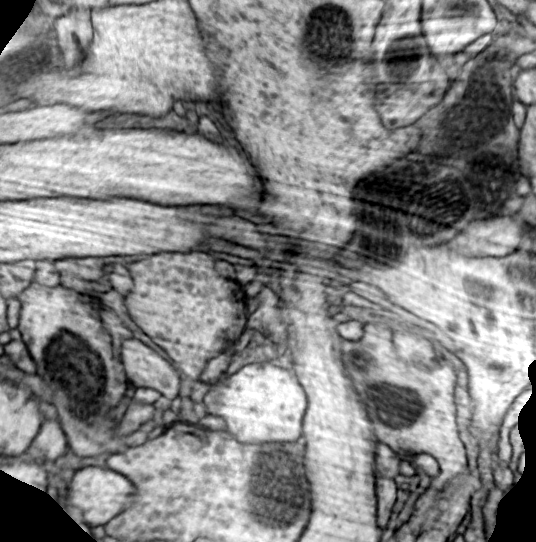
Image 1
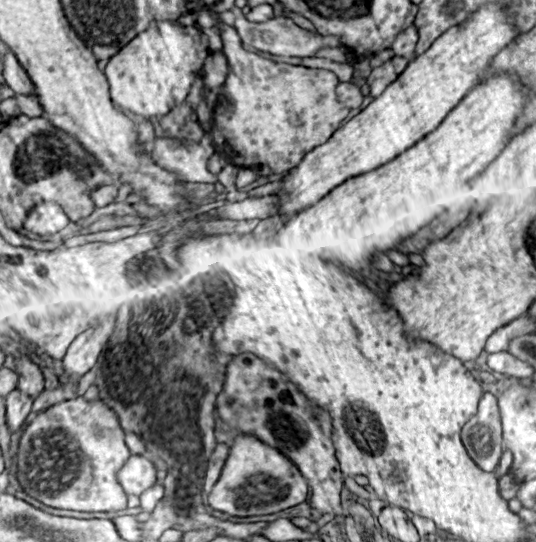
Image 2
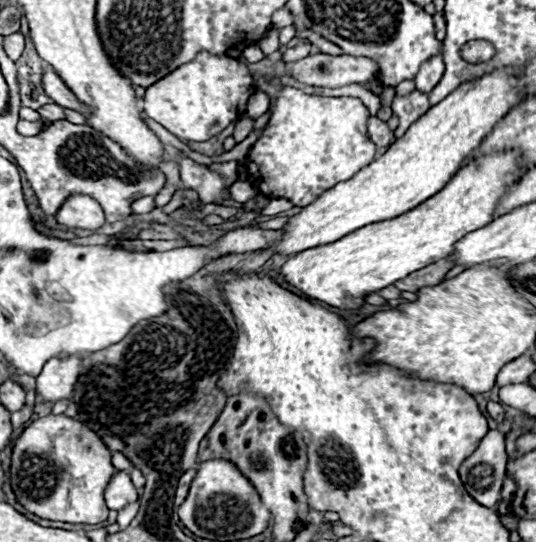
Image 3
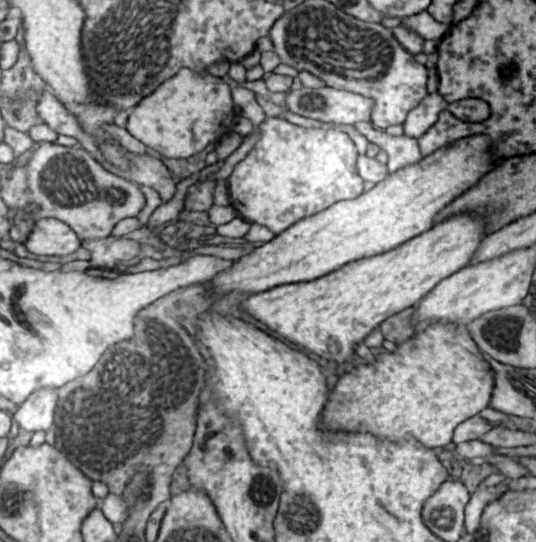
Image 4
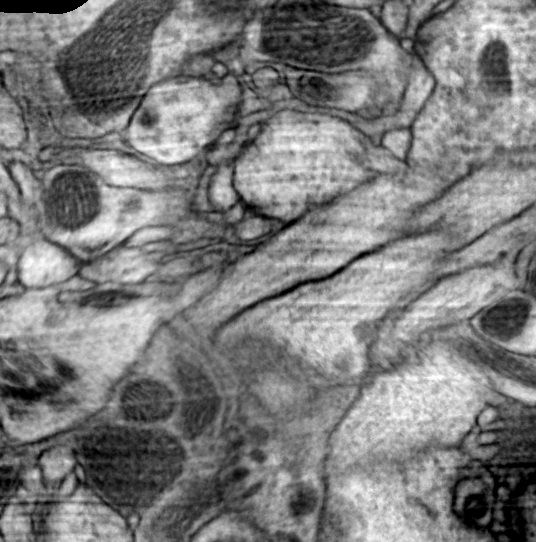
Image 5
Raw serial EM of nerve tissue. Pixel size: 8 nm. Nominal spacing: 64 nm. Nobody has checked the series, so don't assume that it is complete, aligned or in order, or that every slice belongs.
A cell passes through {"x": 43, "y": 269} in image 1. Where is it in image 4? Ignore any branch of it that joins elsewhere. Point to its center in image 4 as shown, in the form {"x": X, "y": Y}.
{"x": 419, "y": 120}

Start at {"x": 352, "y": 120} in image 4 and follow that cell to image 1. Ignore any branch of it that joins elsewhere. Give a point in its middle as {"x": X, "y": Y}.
{"x": 147, "y": 366}

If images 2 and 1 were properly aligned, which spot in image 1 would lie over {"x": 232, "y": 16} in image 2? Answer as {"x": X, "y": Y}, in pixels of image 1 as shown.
{"x": 172, "y": 405}

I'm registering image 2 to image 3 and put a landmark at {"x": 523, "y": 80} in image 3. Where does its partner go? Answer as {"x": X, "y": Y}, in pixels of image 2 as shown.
{"x": 499, "y": 27}

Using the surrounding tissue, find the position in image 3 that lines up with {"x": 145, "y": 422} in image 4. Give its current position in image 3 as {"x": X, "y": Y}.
{"x": 181, "y": 392}

